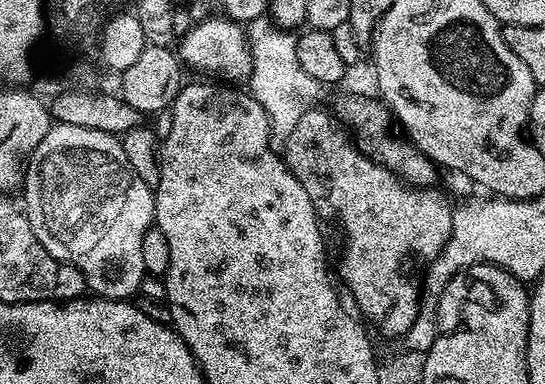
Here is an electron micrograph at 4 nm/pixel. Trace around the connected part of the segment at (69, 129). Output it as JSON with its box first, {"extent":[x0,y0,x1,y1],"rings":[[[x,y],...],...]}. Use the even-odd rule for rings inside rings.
{"extent":[23,123,155,301],"rings":[[[53,123],[49,128],[47,137],[43,137],[43,141],[39,141],[39,145],[29,157],[29,162],[25,168],[24,191],[23,206],[25,215],[29,219],[29,229],[35,233],[35,237],[43,245],[43,249],[47,249],[47,253],[51,253],[51,257],[55,257],[61,263],[75,265],[75,269],[79,269],[83,273],[85,286],[94,296],[102,299],[124,299],[129,301],[140,292],[141,282],[146,277],[143,269],[143,233],[147,233],[155,223],[153,217],[155,191],[154,188],[149,187],[143,181],[143,177],[139,177],[139,173],[135,173],[135,169],[127,161],[127,153],[123,153],[123,145],[118,136],[108,135],[95,129],[83,129],[83,125]]]}

